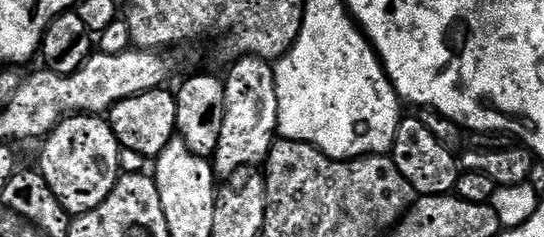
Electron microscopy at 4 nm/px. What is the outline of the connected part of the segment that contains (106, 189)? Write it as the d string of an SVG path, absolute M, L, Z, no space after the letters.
M71 115L45 136L41 147L41 176L51 185L51 193L59 197L59 205L70 217L91 213L107 201L115 189L121 170L121 143L115 137L108 118L99 115Z

